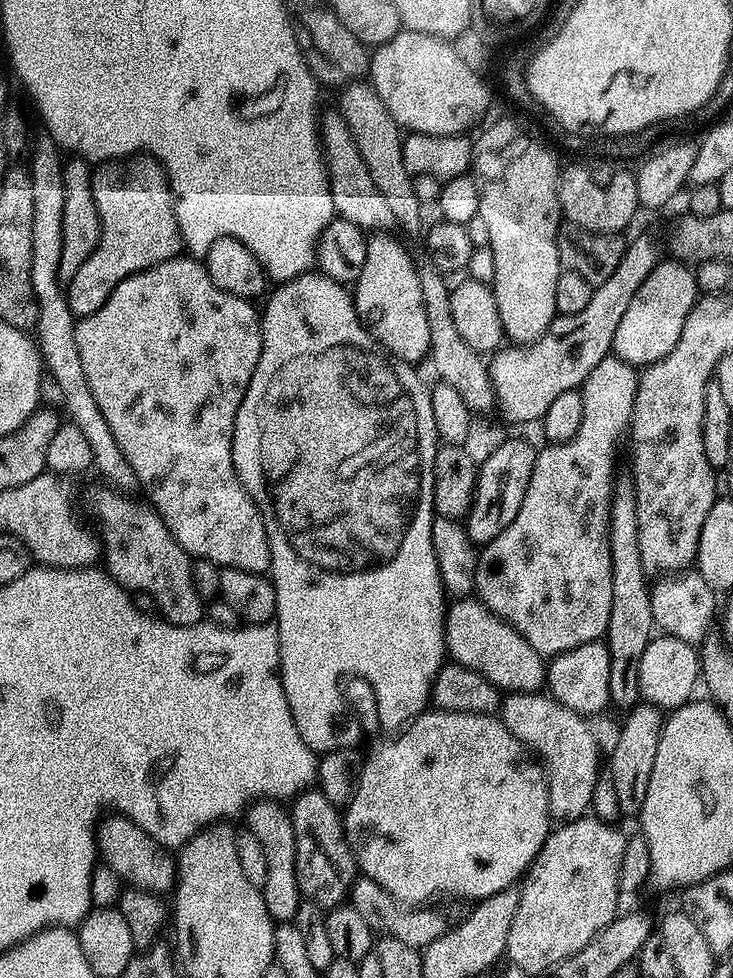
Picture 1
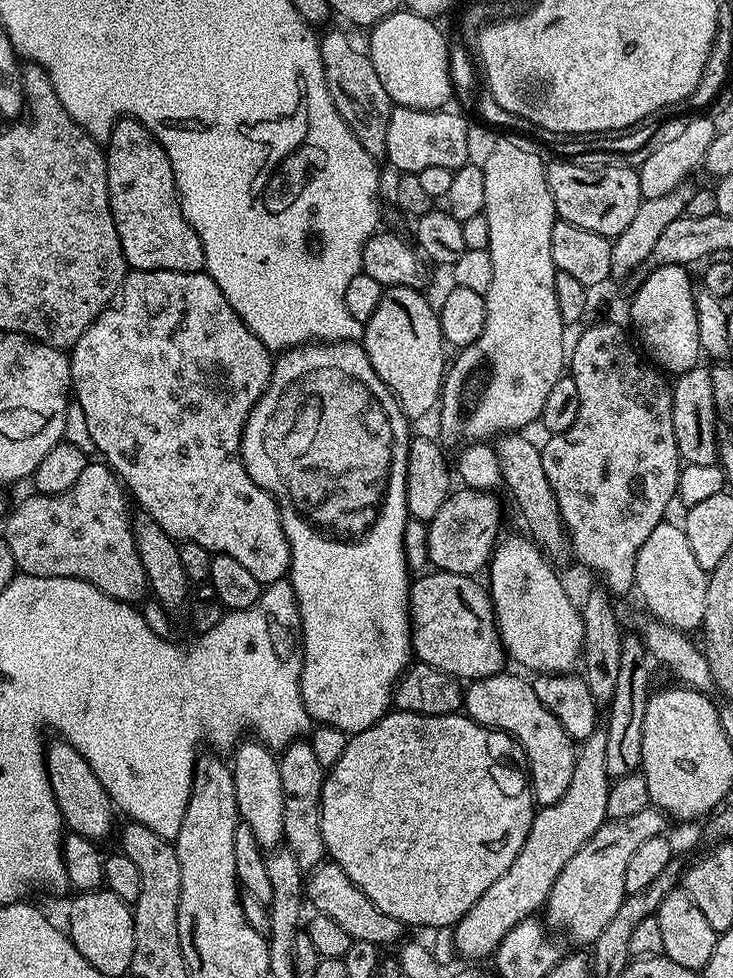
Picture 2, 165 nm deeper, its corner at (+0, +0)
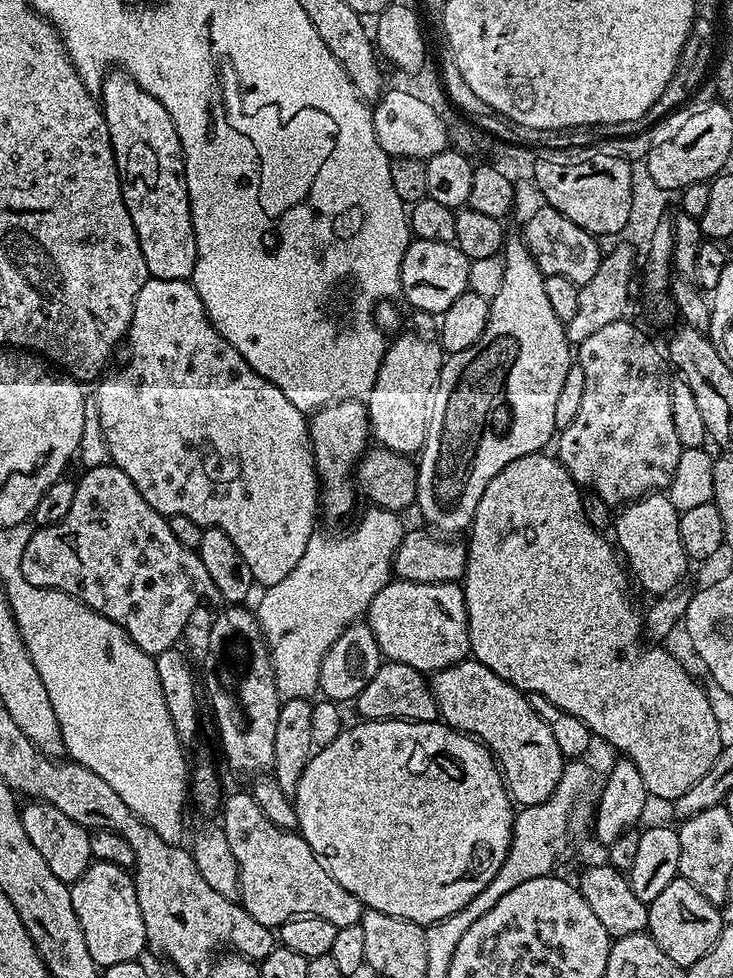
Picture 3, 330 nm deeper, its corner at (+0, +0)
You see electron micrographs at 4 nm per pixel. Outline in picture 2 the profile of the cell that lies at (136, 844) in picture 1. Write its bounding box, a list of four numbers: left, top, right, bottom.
[44,738,114,842]

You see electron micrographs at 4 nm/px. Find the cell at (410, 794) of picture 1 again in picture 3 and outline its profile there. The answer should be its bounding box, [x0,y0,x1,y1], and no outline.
[294,720,514,924]

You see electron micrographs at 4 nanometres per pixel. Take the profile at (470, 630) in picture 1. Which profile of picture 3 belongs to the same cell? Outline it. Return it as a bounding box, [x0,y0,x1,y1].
[366,578,471,674]

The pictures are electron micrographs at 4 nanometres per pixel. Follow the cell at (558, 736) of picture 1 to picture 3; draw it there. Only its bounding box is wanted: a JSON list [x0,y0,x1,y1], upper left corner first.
[431,658,566,805]

